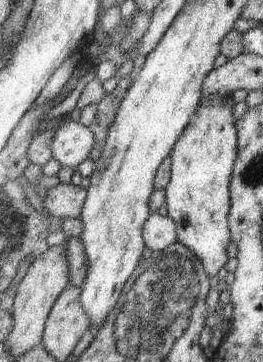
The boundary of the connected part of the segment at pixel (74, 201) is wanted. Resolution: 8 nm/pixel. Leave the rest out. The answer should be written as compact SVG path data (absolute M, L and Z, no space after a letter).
M61 183L49 189L42 205L53 218L80 218L87 195L86 188Z

